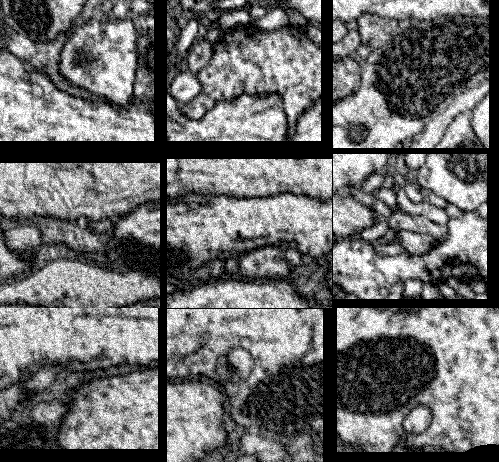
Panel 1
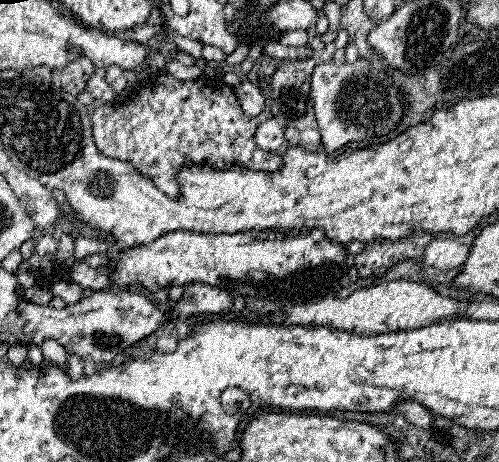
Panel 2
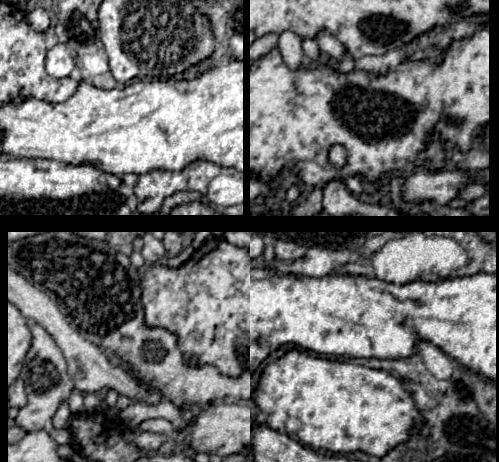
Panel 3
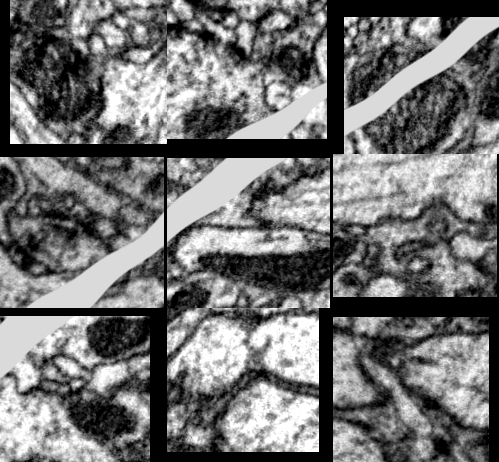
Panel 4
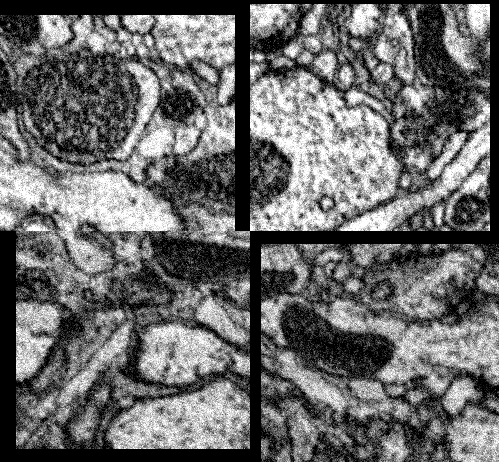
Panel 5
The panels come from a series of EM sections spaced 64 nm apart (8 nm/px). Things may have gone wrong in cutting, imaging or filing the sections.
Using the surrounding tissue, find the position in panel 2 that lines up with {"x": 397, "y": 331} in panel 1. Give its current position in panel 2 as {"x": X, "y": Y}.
{"x": 85, "y": 385}

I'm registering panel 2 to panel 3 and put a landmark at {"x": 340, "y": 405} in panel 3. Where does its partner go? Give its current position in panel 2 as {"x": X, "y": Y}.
{"x": 316, "y": 460}

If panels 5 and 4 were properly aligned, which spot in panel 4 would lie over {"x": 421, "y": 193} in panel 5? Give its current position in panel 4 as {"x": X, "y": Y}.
{"x": 48, "y": 163}

